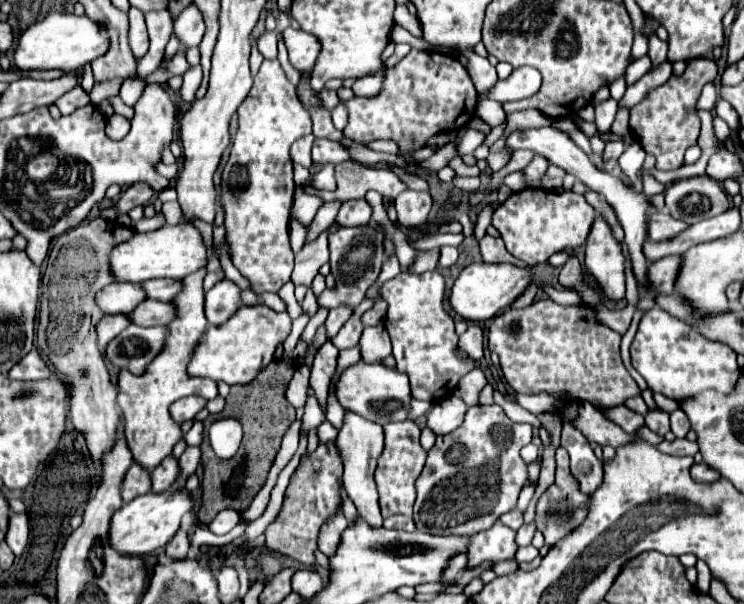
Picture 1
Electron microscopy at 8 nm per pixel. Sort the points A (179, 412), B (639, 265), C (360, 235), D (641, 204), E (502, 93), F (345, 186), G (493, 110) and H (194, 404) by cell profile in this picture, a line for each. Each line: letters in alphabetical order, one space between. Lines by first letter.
A H
B D
C
E
F
G

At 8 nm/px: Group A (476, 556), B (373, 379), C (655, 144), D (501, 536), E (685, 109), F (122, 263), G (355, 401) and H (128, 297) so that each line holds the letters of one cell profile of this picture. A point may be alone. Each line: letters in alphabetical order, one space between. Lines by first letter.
A D
B G
C E
F
H

